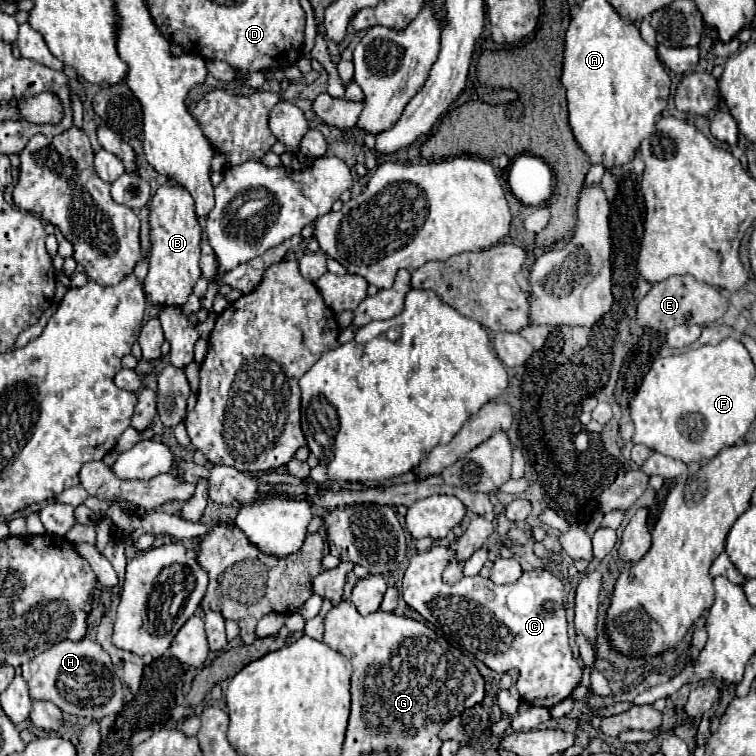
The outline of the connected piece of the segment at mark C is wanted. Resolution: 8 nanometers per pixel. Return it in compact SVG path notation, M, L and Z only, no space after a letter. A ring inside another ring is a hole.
M433 546L427 552L419 552L411 558L409 568L405 570L403 582L401 582L401 594L407 606L417 610L425 620L429 620L437 630L443 632L445 640L453 646L459 646L473 654L477 660L487 664L491 670L503 674L511 668L519 670L517 690L521 698L527 704L533 706L545 706L551 708L557 702L571 696L571 692L581 684L583 670L579 662L571 654L571 646L567 642L567 620L565 620L565 584L553 576L549 570L531 570L523 572L523 576L515 584L507 586L495 586L489 578L473 576L473 578L461 578L453 586L445 584L441 580L443 568L447 566L447 560L453 558L447 546Z

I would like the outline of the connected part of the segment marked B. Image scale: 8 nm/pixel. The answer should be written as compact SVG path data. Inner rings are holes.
M173 182L161 186L151 200L149 226L151 226L153 250L151 250L149 274L143 280L145 296L155 308L165 308L165 306L181 308L185 306L187 298L193 292L195 282L201 276L201 268L199 268L201 226L193 212L191 194L185 188L175 186Z

